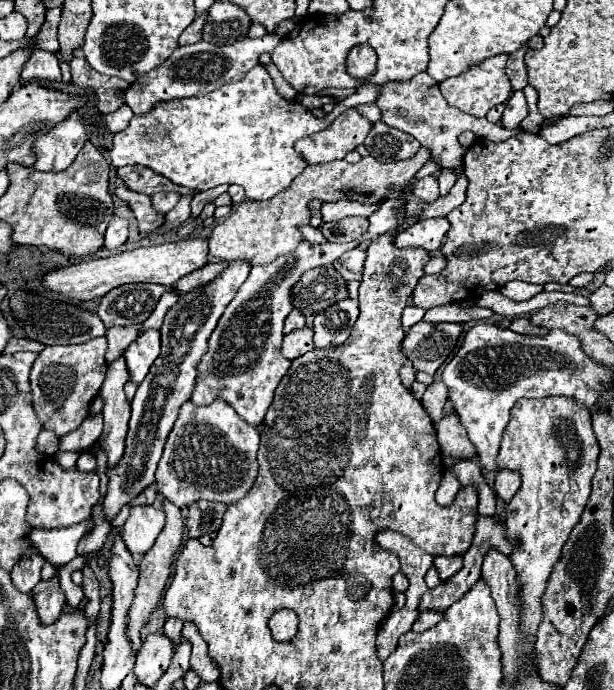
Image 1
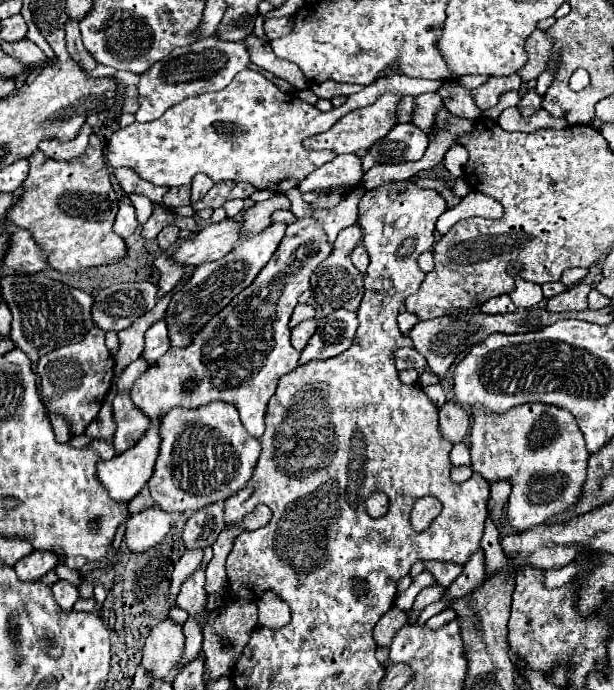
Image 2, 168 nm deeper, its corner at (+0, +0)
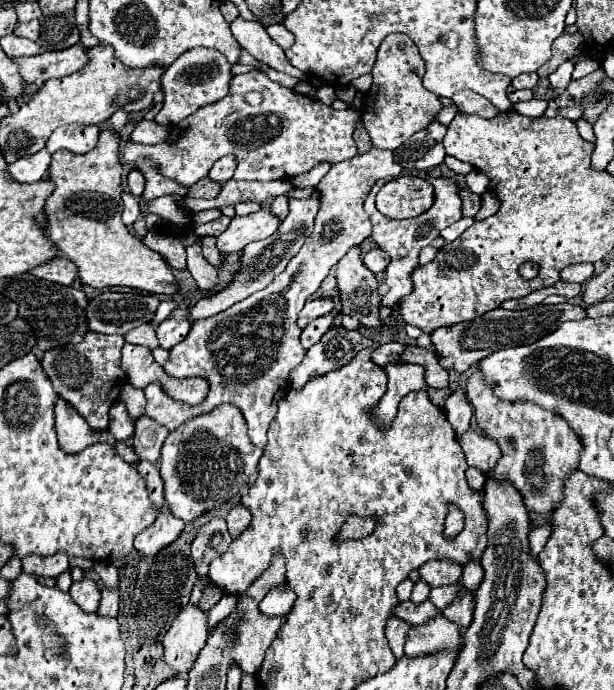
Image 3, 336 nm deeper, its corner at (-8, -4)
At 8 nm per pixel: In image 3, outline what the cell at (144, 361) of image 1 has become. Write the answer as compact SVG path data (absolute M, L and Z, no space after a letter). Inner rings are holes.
M167 318L157 326L157 338L159 338L159 346L165 350L171 350L175 344L179 344L181 340L185 340L185 336L191 330L191 322L189 320L175 320L175 318Z

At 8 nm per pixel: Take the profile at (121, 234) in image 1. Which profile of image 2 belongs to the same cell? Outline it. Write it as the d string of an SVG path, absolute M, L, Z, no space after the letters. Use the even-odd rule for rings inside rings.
M121 204L115 224L113 224L113 232L119 234L121 238L127 238L135 232L135 228L139 226L137 218L135 218L135 208L131 204Z

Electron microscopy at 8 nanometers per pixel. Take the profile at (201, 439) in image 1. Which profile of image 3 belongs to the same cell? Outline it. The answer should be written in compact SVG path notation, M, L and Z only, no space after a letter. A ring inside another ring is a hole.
M223 404L209 414L187 420L169 432L161 452L159 472L171 514L183 522L193 522L197 516L219 508L249 484L261 456L263 448L251 444L245 418L233 404Z

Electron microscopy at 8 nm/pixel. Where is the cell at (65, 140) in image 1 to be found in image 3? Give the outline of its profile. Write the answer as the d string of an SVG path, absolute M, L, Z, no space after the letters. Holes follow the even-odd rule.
M61 126L57 128L49 140L47 140L47 150L53 154L57 150L69 150L73 154L85 154L95 148L99 138L99 128L97 126Z

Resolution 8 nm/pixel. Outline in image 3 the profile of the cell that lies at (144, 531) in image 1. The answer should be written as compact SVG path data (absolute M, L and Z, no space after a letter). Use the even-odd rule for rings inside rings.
M169 510L159 512L157 520L135 536L135 550L141 556L155 556L161 548L171 544L183 530L183 522L175 518Z

